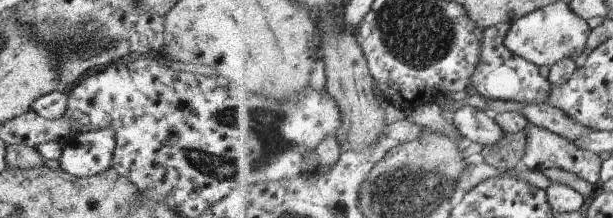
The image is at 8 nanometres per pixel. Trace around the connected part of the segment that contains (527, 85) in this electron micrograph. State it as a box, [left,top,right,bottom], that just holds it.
[471,23,552,104]

